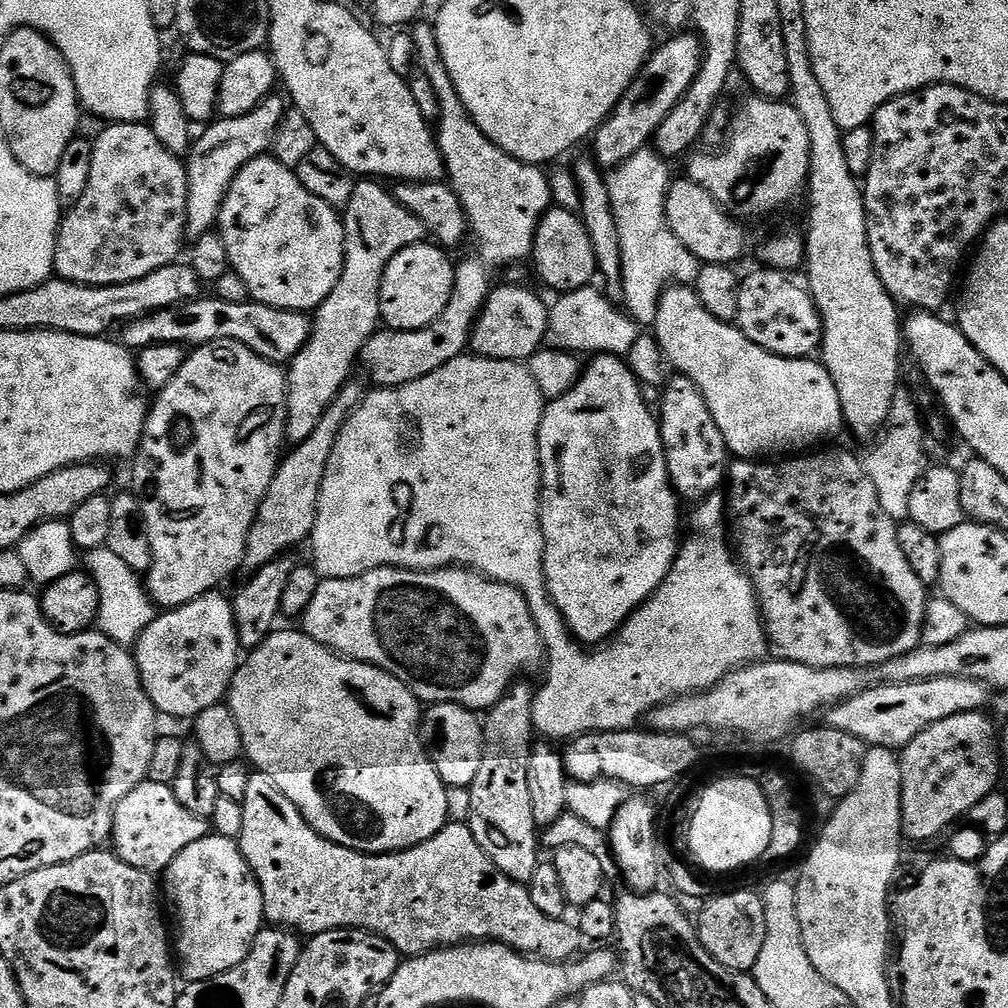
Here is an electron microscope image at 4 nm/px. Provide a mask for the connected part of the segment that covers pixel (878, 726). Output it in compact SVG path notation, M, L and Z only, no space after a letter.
M930 678L909 684L879 683L875 688L867 688L862 694L827 709L828 720L826 720L826 724L827 727L834 730L854 734L854 738L858 738L863 744L871 747L902 750L910 742L914 742L914 738L918 738L918 734L922 734L922 730L926 730L946 718L957 716L963 712L978 712L987 709L987 704L988 707L990 704L990 696L988 700L988 695L990 695L990 689L987 684L968 678Z

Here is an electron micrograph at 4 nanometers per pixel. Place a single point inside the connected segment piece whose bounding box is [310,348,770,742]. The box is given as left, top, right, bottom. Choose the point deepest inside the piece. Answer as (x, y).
(444, 471)

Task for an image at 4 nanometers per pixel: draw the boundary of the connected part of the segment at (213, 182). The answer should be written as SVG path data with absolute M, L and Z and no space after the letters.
M273 94L264 99L250 114L225 116L209 123L204 133L197 135L188 149L188 193L186 194L186 226L184 235L189 241L202 238L202 234L217 227L222 202L242 166L254 158L265 155L276 142L276 132L284 120L286 100L283 95Z

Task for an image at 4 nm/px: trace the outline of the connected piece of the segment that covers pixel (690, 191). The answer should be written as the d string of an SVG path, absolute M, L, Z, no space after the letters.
M687 178L673 179L665 200L665 216L674 238L690 250L690 254L700 260L701 265L726 264L735 265L735 260L744 256L748 248L748 236L744 233L743 223L737 222L725 209L716 203L702 186Z

